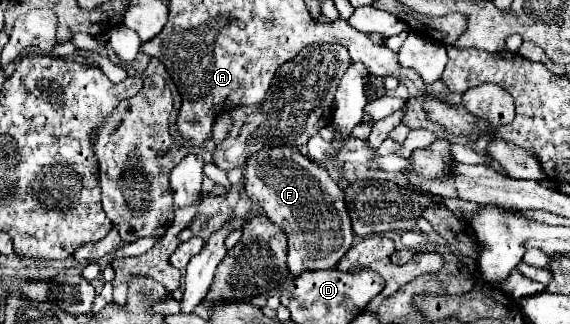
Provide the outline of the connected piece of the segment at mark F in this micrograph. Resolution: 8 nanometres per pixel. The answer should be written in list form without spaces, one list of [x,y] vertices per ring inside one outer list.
[[[275,146],[251,154],[245,164],[245,194],[265,210],[265,216],[279,224],[289,238],[287,268],[293,276],[305,270],[335,268],[353,246],[353,228],[345,196],[337,180],[293,146]]]

